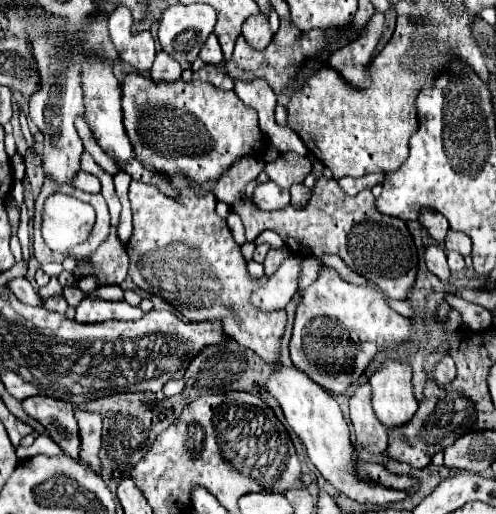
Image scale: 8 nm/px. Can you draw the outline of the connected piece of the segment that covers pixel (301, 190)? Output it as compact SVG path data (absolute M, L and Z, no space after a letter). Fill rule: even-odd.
M293 183L291 185L291 201L293 201L293 205L301 207L307 199L309 199L309 189L303 183Z

